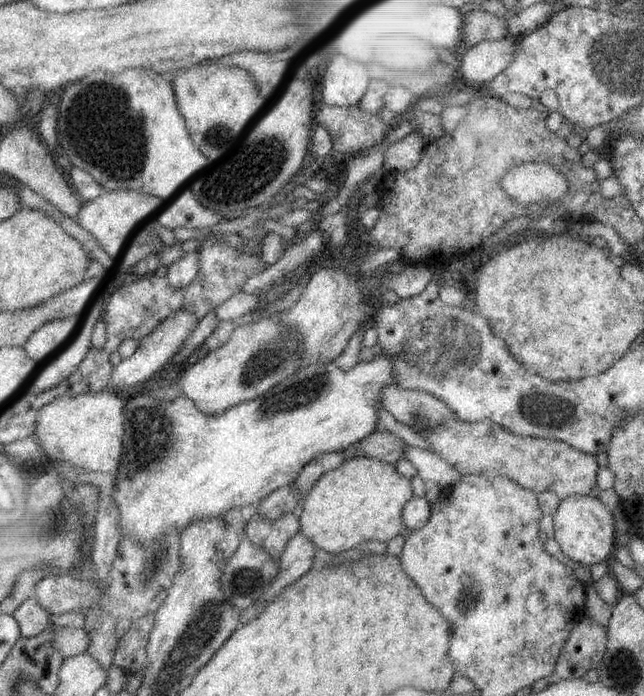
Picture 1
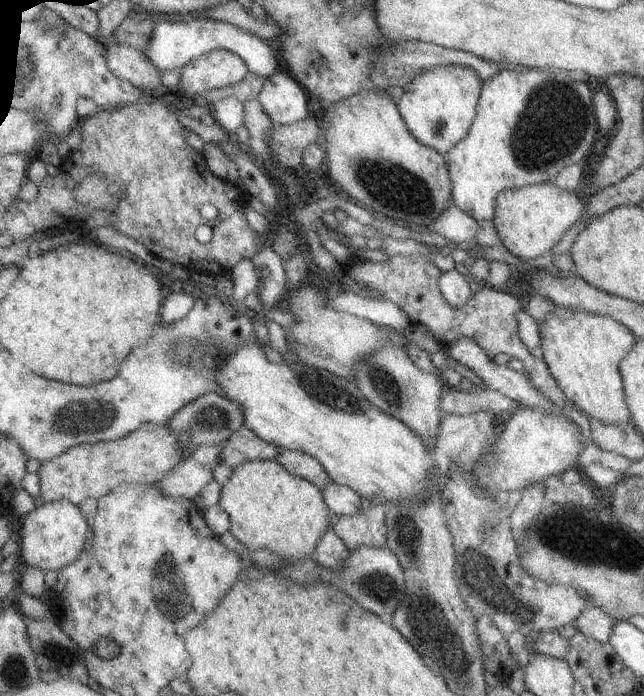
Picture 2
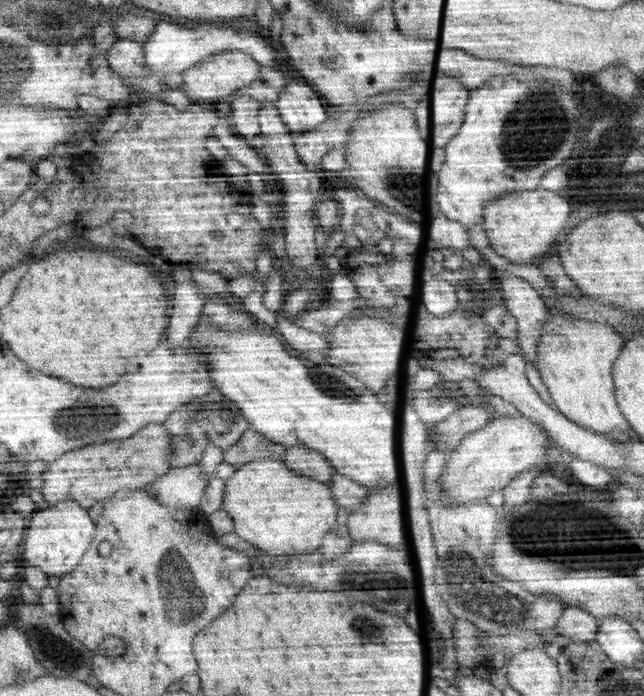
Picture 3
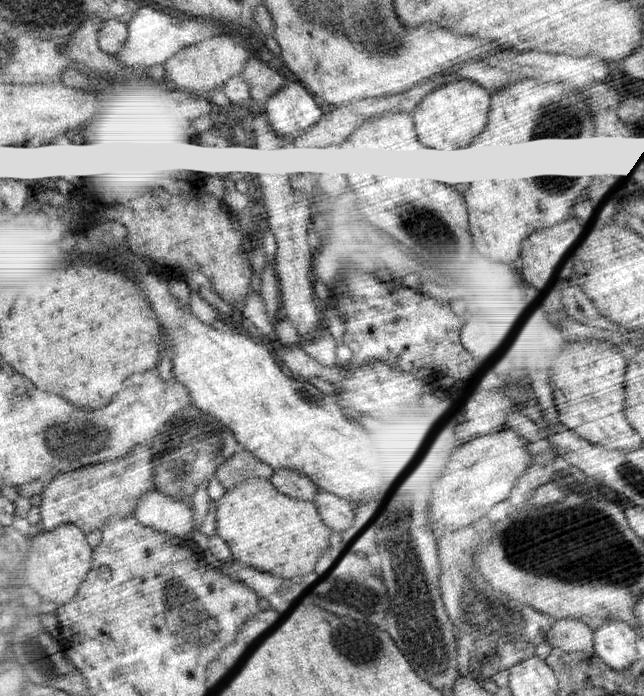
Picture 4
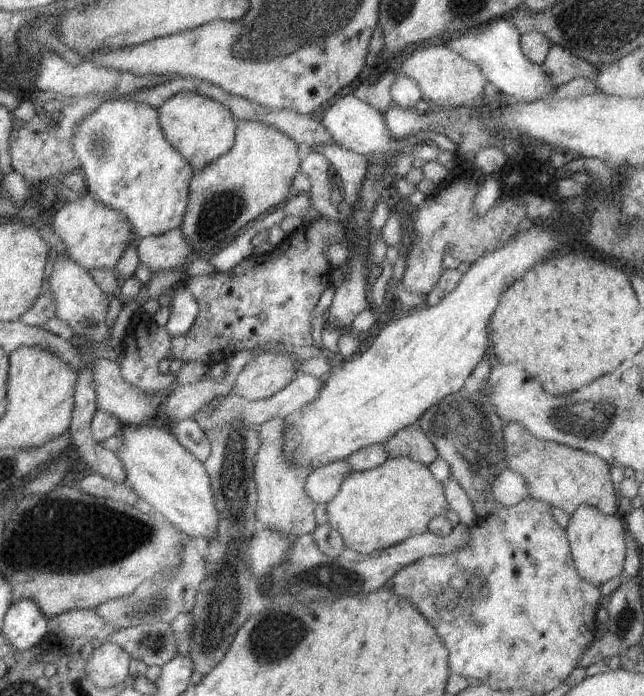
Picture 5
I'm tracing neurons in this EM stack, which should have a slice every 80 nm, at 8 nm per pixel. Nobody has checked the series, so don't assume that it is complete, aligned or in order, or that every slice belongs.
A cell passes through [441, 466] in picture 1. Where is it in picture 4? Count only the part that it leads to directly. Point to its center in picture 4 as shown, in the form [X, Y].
[172, 514]

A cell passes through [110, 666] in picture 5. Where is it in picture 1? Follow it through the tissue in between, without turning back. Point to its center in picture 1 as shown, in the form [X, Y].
[80, 676]

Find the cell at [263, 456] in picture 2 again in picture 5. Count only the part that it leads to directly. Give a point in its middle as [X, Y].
[409, 442]

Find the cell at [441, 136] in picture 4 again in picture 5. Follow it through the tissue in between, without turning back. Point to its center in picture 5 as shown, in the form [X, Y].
[199, 128]

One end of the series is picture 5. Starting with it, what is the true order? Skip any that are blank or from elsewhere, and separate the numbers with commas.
5, 4, 3, 2, 1

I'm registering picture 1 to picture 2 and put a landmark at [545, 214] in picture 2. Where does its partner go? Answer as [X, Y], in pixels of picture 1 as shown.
[110, 224]

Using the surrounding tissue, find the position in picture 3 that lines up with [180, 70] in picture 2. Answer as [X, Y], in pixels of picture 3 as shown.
[193, 70]

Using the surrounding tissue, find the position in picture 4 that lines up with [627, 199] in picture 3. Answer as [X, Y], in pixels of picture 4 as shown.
[630, 208]

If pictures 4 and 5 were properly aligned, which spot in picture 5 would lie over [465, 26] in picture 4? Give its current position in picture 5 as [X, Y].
[184, 29]

